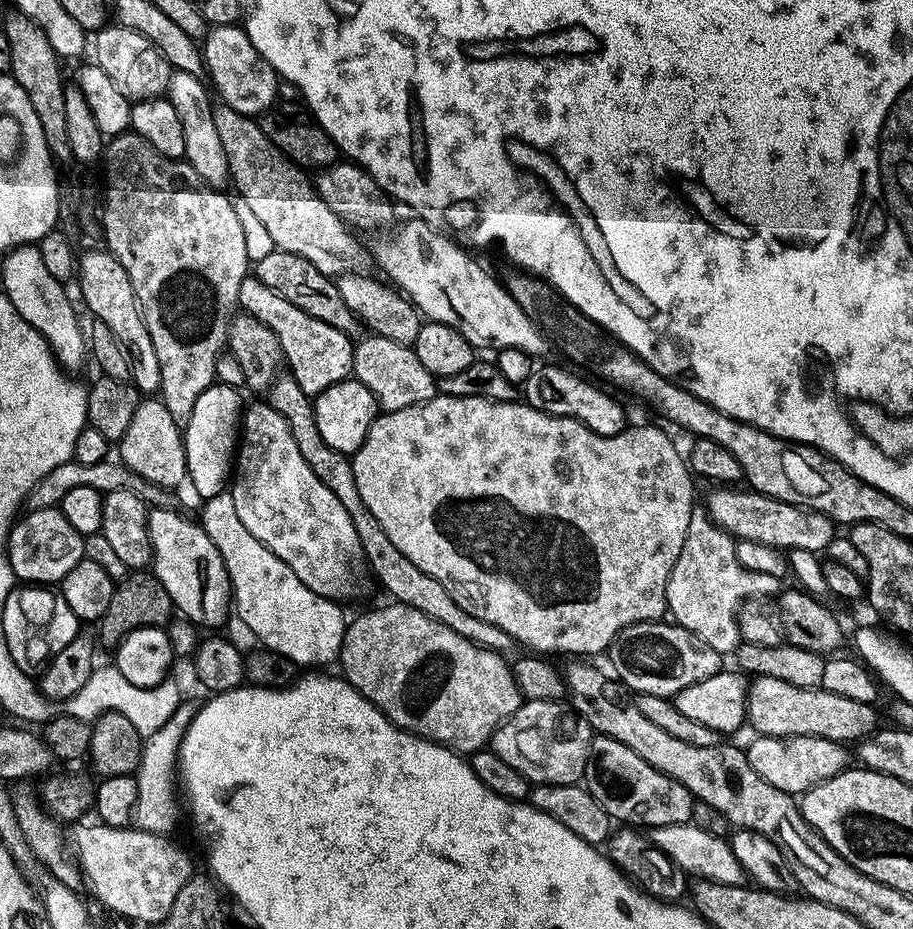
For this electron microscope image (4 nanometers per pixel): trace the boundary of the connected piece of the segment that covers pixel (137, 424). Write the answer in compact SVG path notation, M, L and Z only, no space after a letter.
M148 398L138 406L138 414L134 414L134 422L130 422L130 430L126 430L118 448L123 466L156 487L172 490L189 483L184 432L166 410L163 399Z

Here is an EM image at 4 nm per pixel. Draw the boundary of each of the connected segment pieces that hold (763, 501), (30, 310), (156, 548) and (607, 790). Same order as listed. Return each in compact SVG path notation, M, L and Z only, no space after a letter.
M724 486L708 500L706 511L712 521L724 529L737 541L758 542L762 546L779 548L785 553L794 550L806 550L817 554L825 553L838 538L837 525L820 512L810 512L807 508L795 508L781 500L772 500L769 496L761 496L751 490L734 492L731 487Z
M28 245L7 253L2 264L3 295L8 299L18 314L34 326L43 337L47 338L65 371L80 370L90 356L90 346L86 332L82 330L78 314L67 294L67 287L51 276L43 261L39 247Z
M164 506L153 507L148 513L154 574L162 586L166 586L166 594L170 594L175 611L185 621L201 629L220 628L234 612L232 582L226 562L204 527L195 519L187 520L167 510Z
M596 736L592 741L590 762L583 783L589 794L598 802L598 806L613 821L637 830L651 830L666 826L683 826L693 823L698 801L682 786L682 782L671 780L666 774L654 770L646 758L638 758L630 746L614 742L614 738Z

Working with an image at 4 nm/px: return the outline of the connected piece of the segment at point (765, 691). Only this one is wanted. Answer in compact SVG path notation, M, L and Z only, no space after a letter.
M765 676L753 679L748 689L748 724L753 733L774 738L822 738L850 746L868 739L878 729L877 707L851 701L819 688L799 688Z

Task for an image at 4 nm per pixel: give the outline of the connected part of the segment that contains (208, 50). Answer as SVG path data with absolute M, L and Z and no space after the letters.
M216 26L211 29L207 33L206 39L203 41L202 44L202 57L204 59L204 70L207 76L207 79L210 81L212 79L211 87L214 89L216 87L217 94L222 98L221 103L232 110L234 110L236 113L240 113L243 116L250 116L253 118L261 117L262 115L270 112L275 107L275 100L278 96L278 92L276 90L276 84L278 85L278 77L276 75L276 71L269 66L267 62L262 58L262 54L258 54L258 50L254 50L254 42L250 42L250 38L248 37L247 32L244 31L243 27L240 26Z

